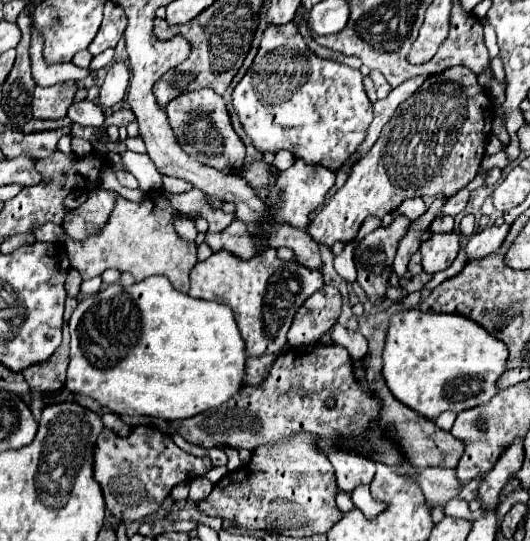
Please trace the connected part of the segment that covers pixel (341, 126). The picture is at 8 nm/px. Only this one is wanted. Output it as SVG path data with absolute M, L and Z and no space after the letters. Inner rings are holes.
M293 23L271 25L263 31L263 39L251 67L233 89L233 107L247 137L259 153L277 153L285 149L309 165L323 165L331 171L337 171L343 161L355 153L355 149L363 143L369 123L373 121L371 101L363 89L363 75L357 69L311 53ZM305 65L309 65L309 73L301 71Z

